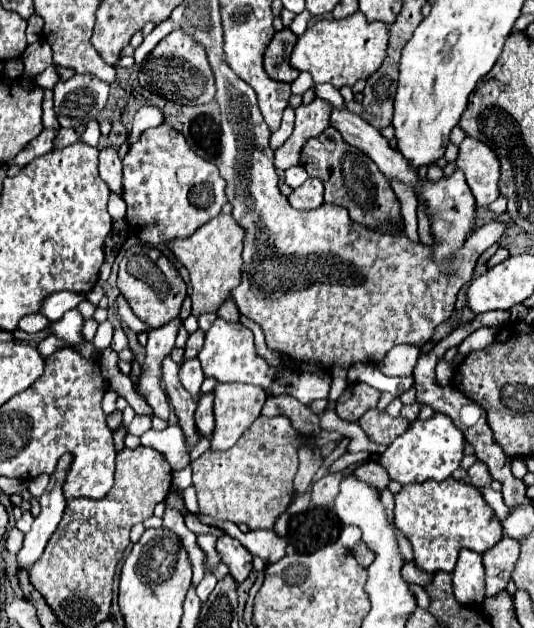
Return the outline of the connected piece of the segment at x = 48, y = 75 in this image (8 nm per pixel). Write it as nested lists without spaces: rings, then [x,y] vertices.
[[[54,65],[36,75],[36,83],[38,83],[40,87],[46,87],[46,89],[52,89],[56,81],[58,81],[58,75],[56,75],[56,71],[54,71]]]

